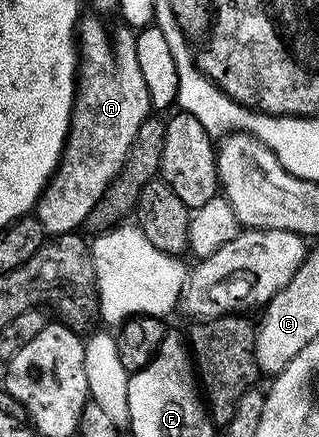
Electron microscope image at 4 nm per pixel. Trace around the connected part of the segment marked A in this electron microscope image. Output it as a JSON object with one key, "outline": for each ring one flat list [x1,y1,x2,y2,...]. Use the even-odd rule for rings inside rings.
{"outline":[[80,18,77,24,77,86,75,103,71,106,71,128,67,130,67,141,63,144,63,155,59,165,47,182,47,187,39,195,39,202,33,208,36,219,41,221,48,236,69,235,84,226,90,211,101,201,107,188,118,177,119,170,125,165,130,147,137,137,142,123,152,114,153,108,145,77,141,77,141,65,137,63,136,32,126,25,119,25,115,40,103,28,104,20]]}

